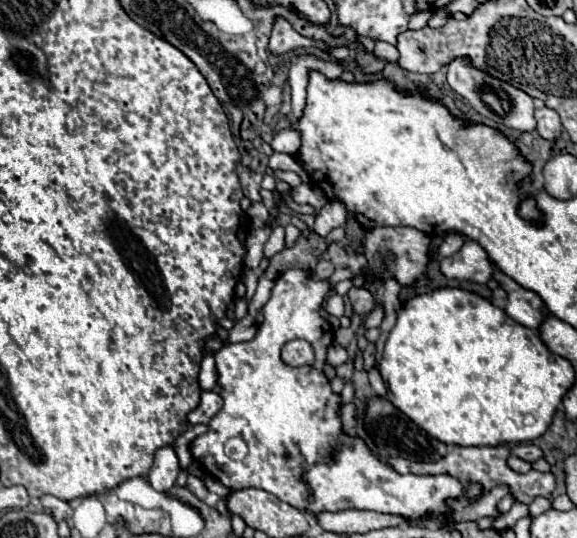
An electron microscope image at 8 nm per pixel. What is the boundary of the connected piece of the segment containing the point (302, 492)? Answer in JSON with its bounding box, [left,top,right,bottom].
[190,269,484,521]

